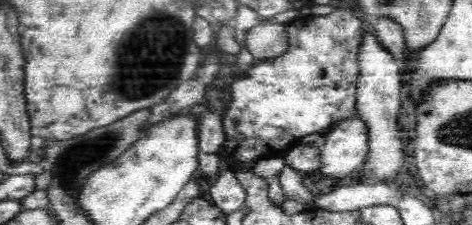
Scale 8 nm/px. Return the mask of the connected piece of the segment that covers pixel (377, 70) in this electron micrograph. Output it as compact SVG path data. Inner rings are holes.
M369 28L358 55L361 70L357 81L356 108L363 125L366 125L368 137L368 159L362 171L362 179L392 181L404 163L400 127L398 127L398 113L402 105L400 102L402 83L396 65L399 61L386 52L376 42L375 34Z

